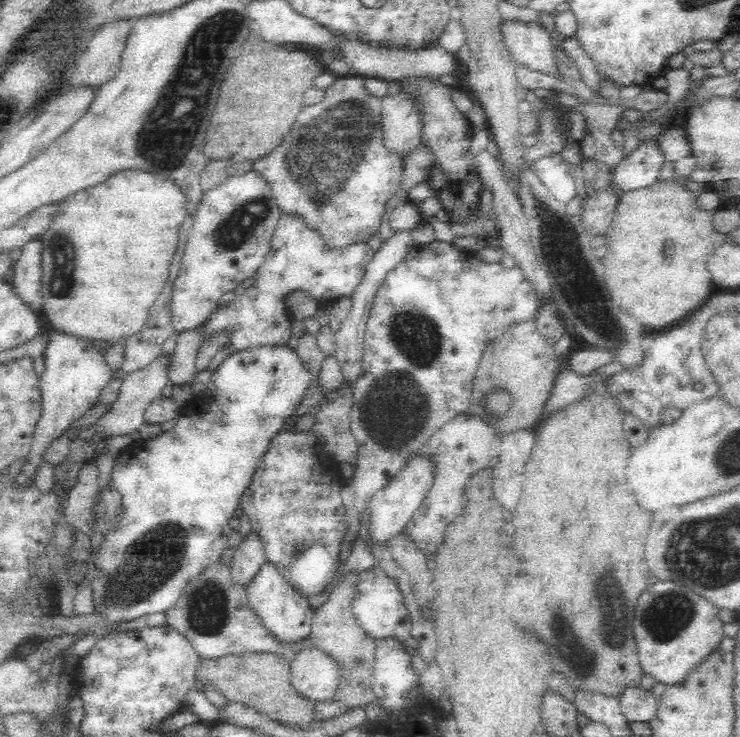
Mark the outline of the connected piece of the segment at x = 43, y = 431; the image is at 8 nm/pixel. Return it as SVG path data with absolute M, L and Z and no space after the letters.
M52 331L49 338L44 352L46 370L40 376L40 416L31 433L30 444L24 454L24 464L9 482L9 486L16 491L35 486L36 472L44 462L44 454L50 448L50 444L60 437L72 422L78 420L89 408L98 403L100 391L113 375L106 367L104 357L90 342L91 339L58 331Z

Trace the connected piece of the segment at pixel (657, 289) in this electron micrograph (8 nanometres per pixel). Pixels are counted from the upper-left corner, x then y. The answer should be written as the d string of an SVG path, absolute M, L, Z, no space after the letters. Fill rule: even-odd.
M658 180L650 186L624 192L614 211L610 227L604 236L608 246L607 254L602 258L602 262L604 266L606 266L604 280L608 293L612 298L613 306L625 310L632 317L636 318L640 324L643 324L645 327L648 326L648 328L667 330L668 328L682 323L684 316L688 316L690 312L694 313L694 310L702 308L702 306L709 301L708 296L710 296L710 292L712 292L712 284L710 284L712 278L710 278L710 272L707 270L706 262L708 262L708 258L711 258L718 249L718 246L720 246L718 240L721 238L721 233L714 232L714 228L712 227L712 213L698 210L698 208L696 208L696 197L688 191L684 185L681 185L679 182Z

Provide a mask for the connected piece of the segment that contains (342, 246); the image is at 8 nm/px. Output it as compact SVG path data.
M348 75L348 76L336 76L336 80L332 84L328 85L328 88L324 90L324 97L321 102L312 104L312 106L304 106L300 116L296 118L296 122L292 124L292 130L288 136L284 136L282 144L270 152L268 156L259 158L253 161L253 170L256 174L260 175L260 178L264 180L268 188L270 188L270 194L274 196L280 214L292 215L302 219L304 225L310 228L310 231L316 232L317 236L321 239L322 244L325 245L326 251L344 251L348 248L358 246L358 244L367 244L372 236L379 235L382 230L382 216L386 212L386 202L392 198L394 192L398 190L403 177L403 163L400 156L390 153L388 149L382 146L382 135L380 134L380 112L381 112L381 99L368 95L366 90L362 89L362 76Z

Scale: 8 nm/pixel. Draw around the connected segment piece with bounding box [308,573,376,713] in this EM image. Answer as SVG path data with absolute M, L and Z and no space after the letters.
M350 573L330 596L313 610L312 628L308 636L312 646L323 650L336 663L337 678L340 680L337 686L334 686L328 701L337 704L342 713L364 708L369 702L374 702L371 682L376 640L360 626L351 611L354 588L356 588L356 573Z

